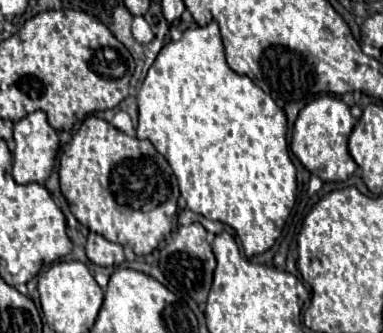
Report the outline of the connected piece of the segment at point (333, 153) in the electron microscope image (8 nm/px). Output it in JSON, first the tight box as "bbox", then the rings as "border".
{"bbox":[291,95,357,183],"border":[[[329,95],[319,97],[307,103],[299,111],[299,117],[295,121],[293,135],[291,135],[291,151],[309,173],[321,177],[325,183],[347,181],[357,171],[357,163],[347,151],[347,139],[353,125],[355,125],[355,117],[351,115],[349,107],[341,99],[335,99]]]}

